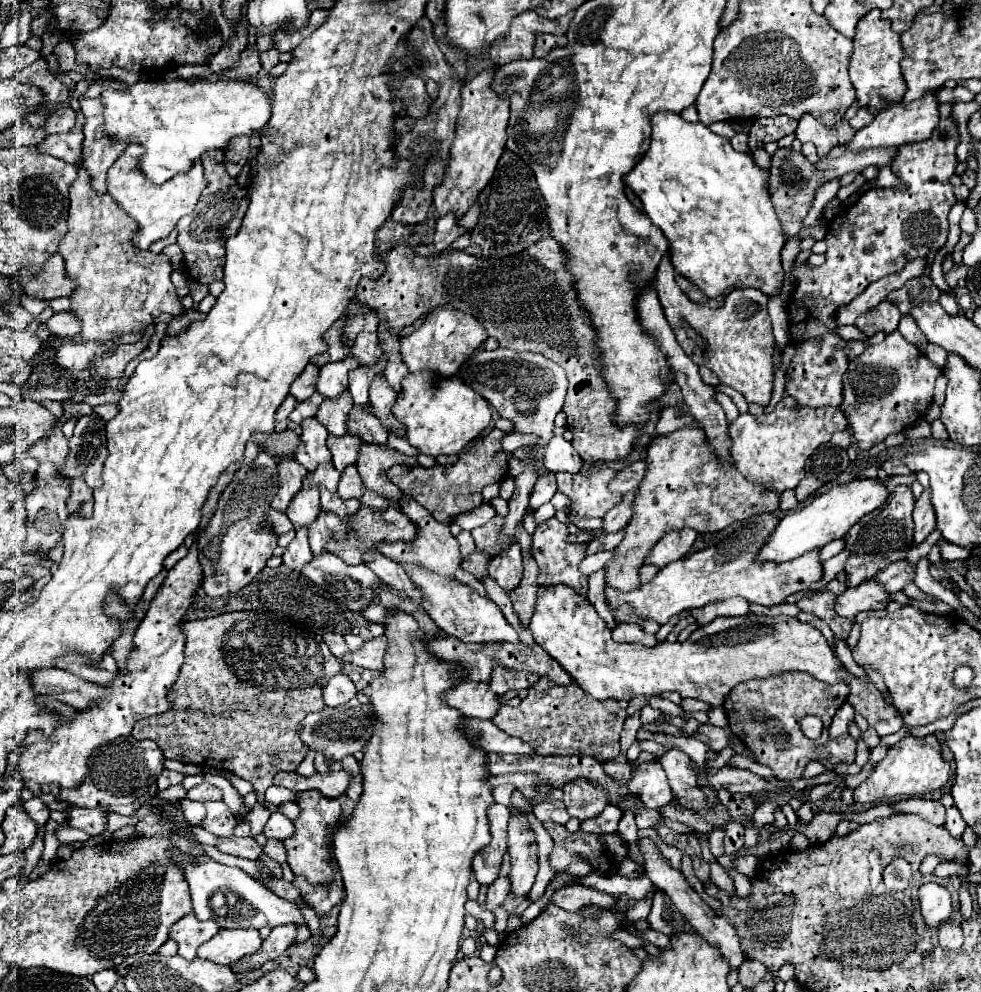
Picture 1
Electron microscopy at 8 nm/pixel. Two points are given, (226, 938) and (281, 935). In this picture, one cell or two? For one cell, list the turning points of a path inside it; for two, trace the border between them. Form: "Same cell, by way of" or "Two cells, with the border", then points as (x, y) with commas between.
Two cells, with the border (230, 965), (247, 955), (258, 952), (262, 947), (263, 939)

